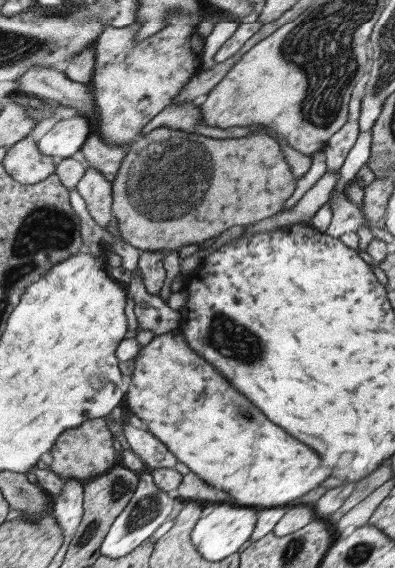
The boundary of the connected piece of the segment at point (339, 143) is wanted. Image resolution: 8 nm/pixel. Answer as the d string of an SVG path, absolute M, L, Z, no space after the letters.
M360 97L350 98L349 118L345 126L334 134L323 148L326 154L327 172L337 171L342 167L349 151L353 148L359 132Z

